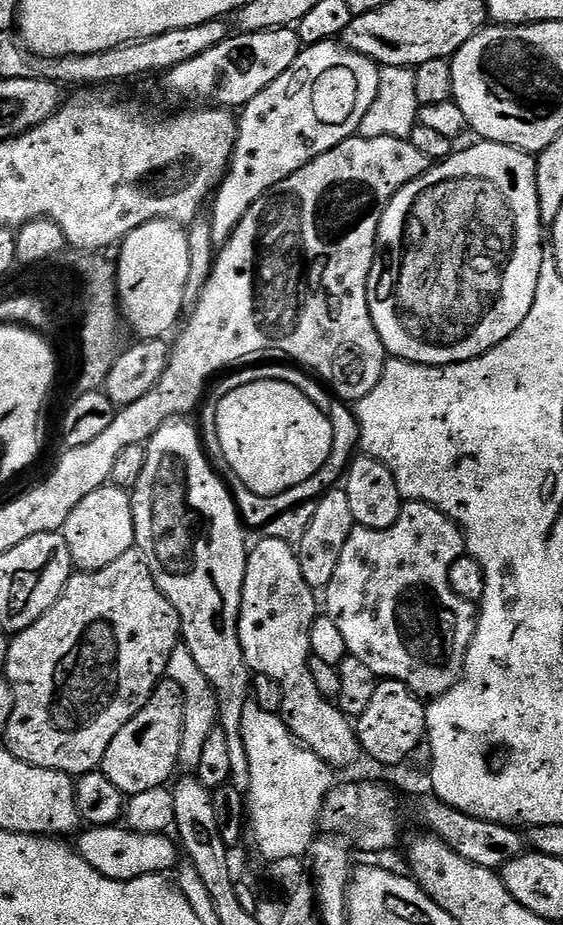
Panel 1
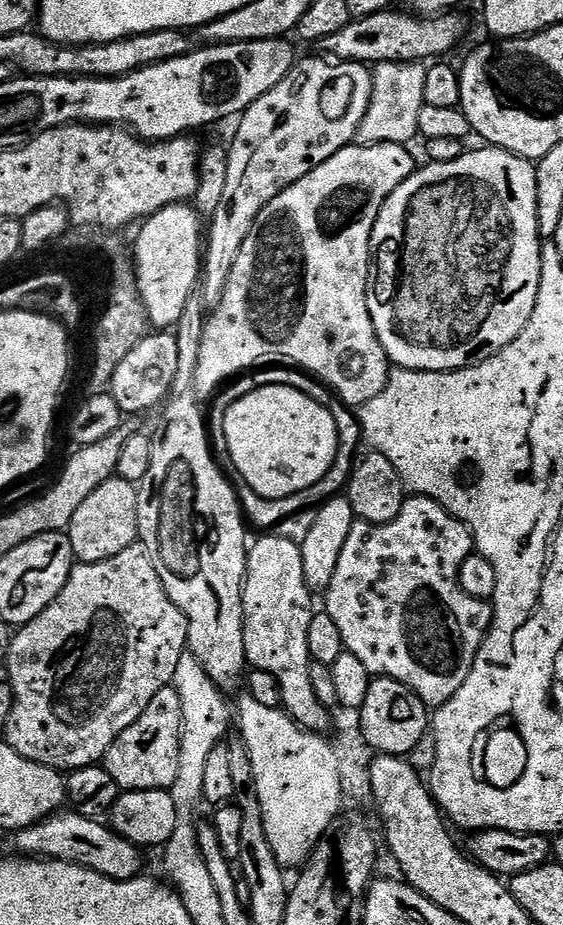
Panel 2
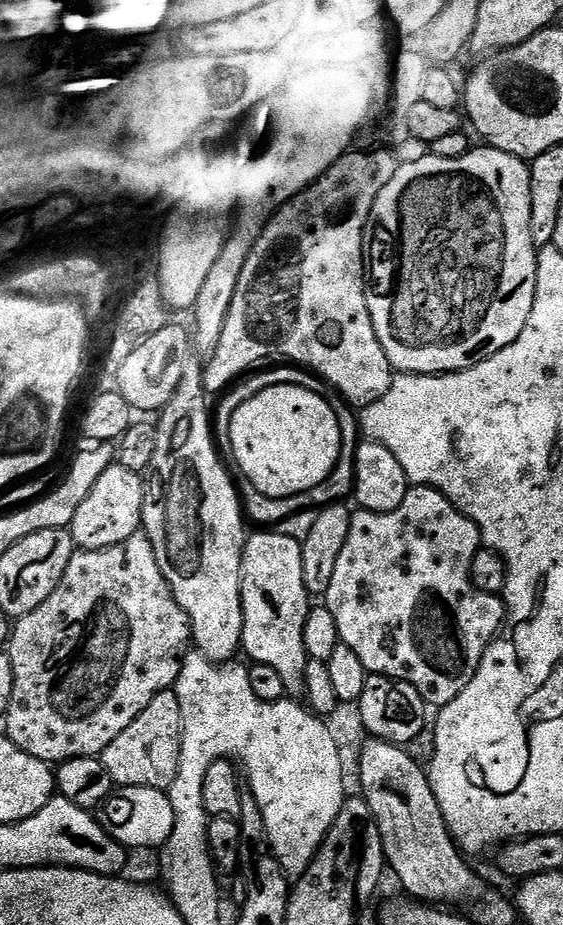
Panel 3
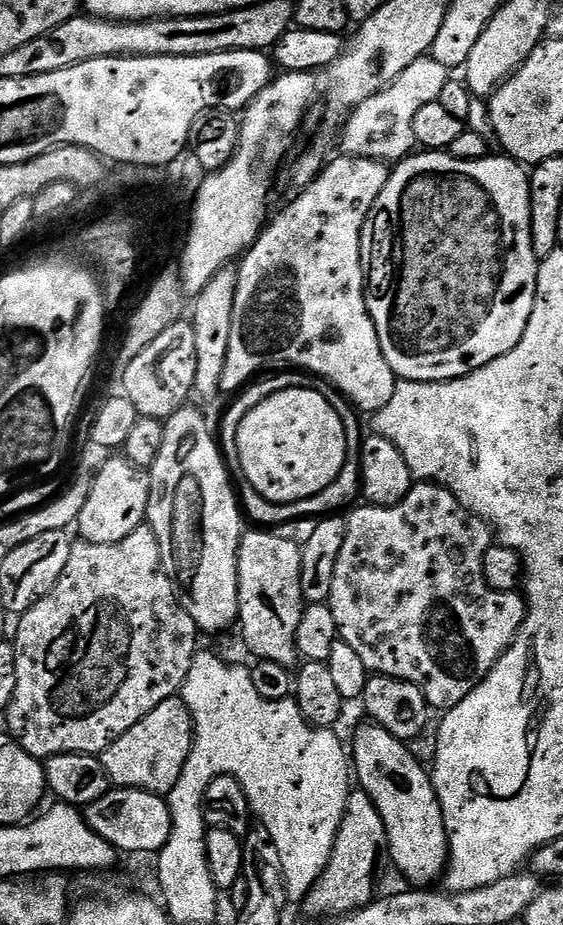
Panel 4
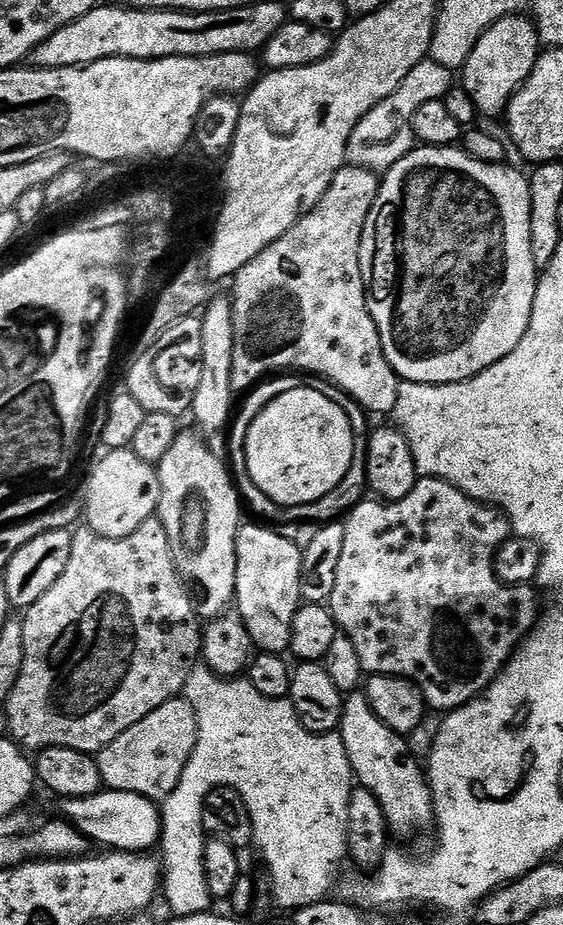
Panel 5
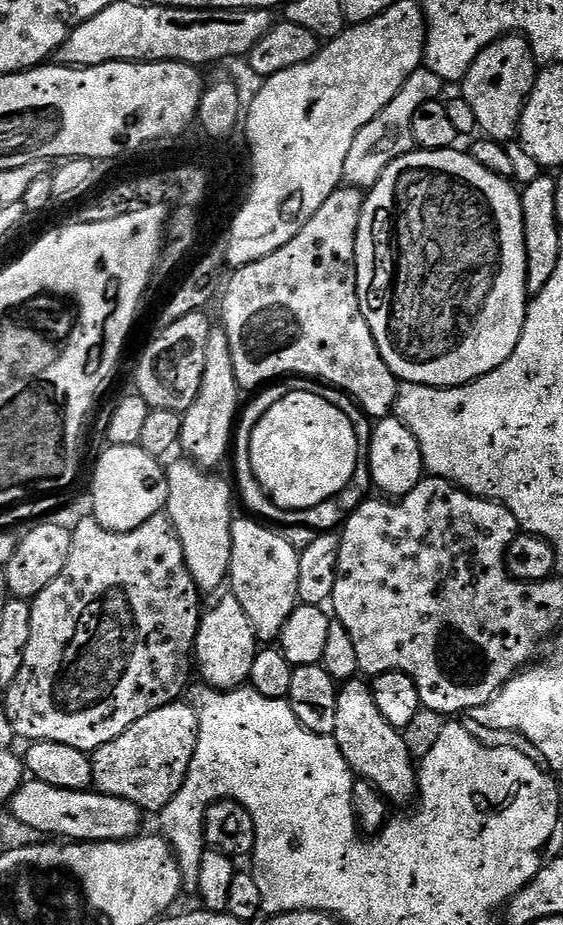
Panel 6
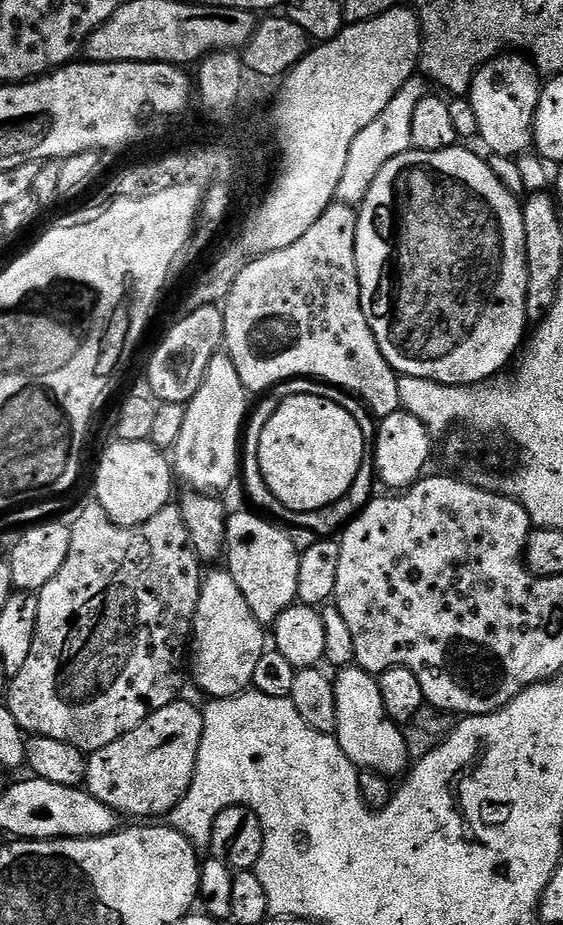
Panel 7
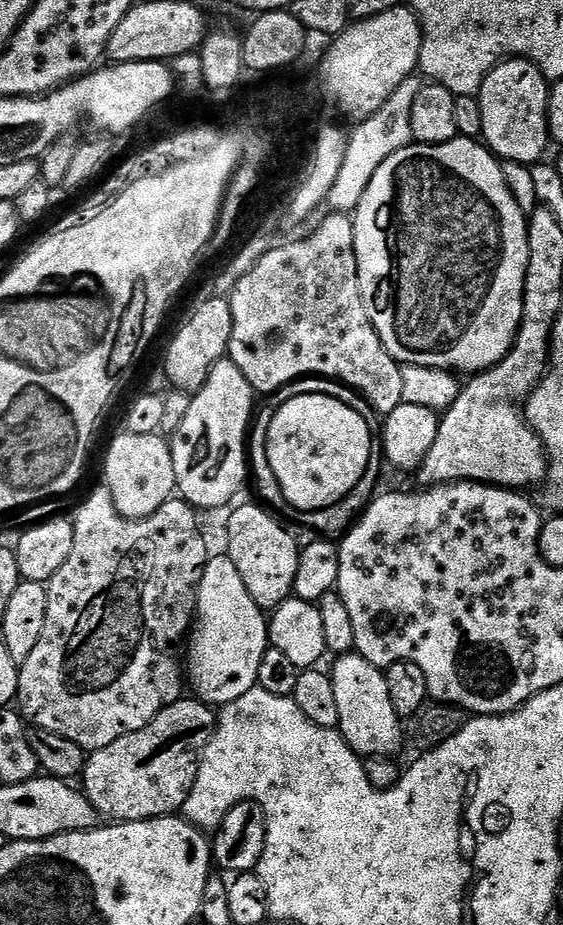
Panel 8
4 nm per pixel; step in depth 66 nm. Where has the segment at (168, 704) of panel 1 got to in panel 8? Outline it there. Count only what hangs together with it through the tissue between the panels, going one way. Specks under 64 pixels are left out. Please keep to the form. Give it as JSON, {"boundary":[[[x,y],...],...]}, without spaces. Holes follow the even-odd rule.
{"boundary":[[[182,698],[162,710],[142,730],[126,734],[87,757],[82,791],[108,822],[138,822],[170,816],[183,809],[196,781],[200,757],[212,739],[217,713],[195,698]]]}

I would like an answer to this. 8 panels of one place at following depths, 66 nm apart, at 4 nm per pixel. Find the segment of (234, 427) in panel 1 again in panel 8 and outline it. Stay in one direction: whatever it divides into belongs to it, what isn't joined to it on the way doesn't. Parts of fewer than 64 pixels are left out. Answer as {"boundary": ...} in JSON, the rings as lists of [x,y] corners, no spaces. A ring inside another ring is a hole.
{"boundary":[[[308,393],[305,396],[289,395],[288,401],[277,410],[272,416],[272,421],[268,424],[268,444],[263,445],[264,453],[268,456],[270,470],[272,476],[276,479],[276,487],[279,495],[284,498],[291,498],[292,504],[300,504],[302,506],[319,506],[319,504],[330,504],[332,500],[337,498],[346,498],[346,494],[350,494],[350,490],[354,490],[354,486],[358,486],[358,482],[364,477],[364,473],[369,471],[370,464],[368,459],[372,456],[372,440],[374,444],[374,432],[368,429],[368,424],[364,421],[364,416],[360,412],[355,412],[348,404],[343,404],[340,400],[335,400],[335,395],[324,395],[322,393]]]}

